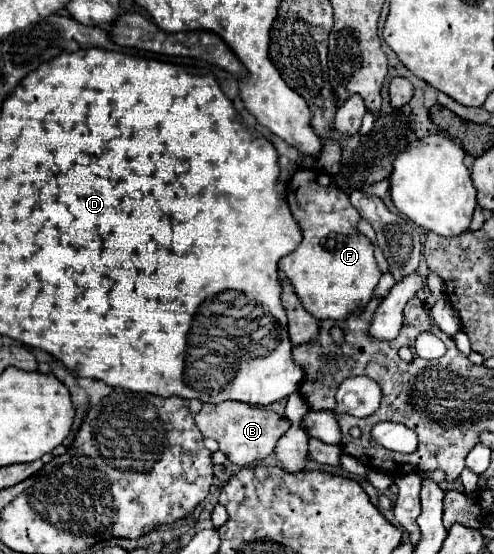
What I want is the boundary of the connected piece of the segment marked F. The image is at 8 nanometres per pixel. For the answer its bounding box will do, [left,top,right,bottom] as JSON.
[277,170,381,320]

